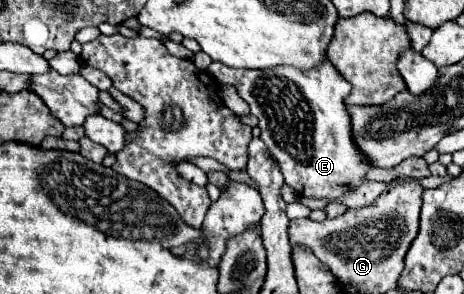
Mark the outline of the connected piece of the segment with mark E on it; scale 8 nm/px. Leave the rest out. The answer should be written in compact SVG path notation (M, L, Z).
M324 60L320 68L310 70L288 66L234 70L212 62L208 74L220 84L234 84L238 94L250 104L250 112L260 120L260 140L266 144L276 164L280 164L284 182L296 192L308 198L336 200L364 182L372 166L352 140L350 116L344 104L344 98L350 94L350 84L328 60Z

